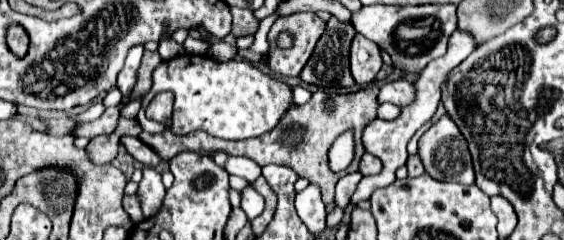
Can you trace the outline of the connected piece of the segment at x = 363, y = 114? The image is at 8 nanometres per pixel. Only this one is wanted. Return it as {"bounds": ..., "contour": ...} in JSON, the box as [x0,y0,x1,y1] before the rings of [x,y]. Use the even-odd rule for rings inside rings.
{"bounds":[138,85,378,205],"contour":[[[368,85],[368,87],[364,87],[356,93],[348,93],[348,95],[326,95],[322,91],[316,91],[314,97],[306,105],[290,107],[290,111],[282,117],[282,123],[274,131],[254,137],[254,139],[244,139],[244,141],[222,141],[218,137],[206,135],[204,131],[196,131],[196,133],[182,135],[182,137],[178,137],[170,131],[164,131],[158,135],[142,131],[138,135],[138,139],[142,139],[142,143],[146,143],[156,155],[160,155],[162,161],[170,161],[174,155],[178,155],[182,151],[200,153],[200,149],[202,149],[202,151],[226,151],[228,155],[250,157],[260,167],[270,165],[270,163],[292,167],[300,177],[308,179],[310,183],[318,183],[322,187],[322,199],[328,205],[328,203],[334,203],[334,187],[336,187],[338,179],[344,173],[358,171],[358,159],[362,157],[362,131],[364,131],[366,123],[370,123],[376,117],[376,109],[378,109],[376,97],[378,97],[376,85]],[[346,129],[356,131],[356,159],[344,173],[332,173],[328,169],[328,149],[334,143],[334,139]]]}

